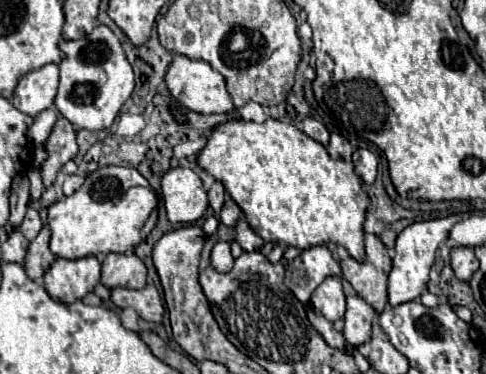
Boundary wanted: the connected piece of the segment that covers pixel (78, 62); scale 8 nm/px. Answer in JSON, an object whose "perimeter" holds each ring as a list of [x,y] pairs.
{"perimeter":[[[99,25],[79,41],[61,39],[59,49],[63,51],[63,59],[59,63],[61,81],[55,95],[57,111],[77,129],[99,131],[111,127],[121,111],[121,105],[129,99],[135,87],[133,69],[119,39],[109,27]]]}

